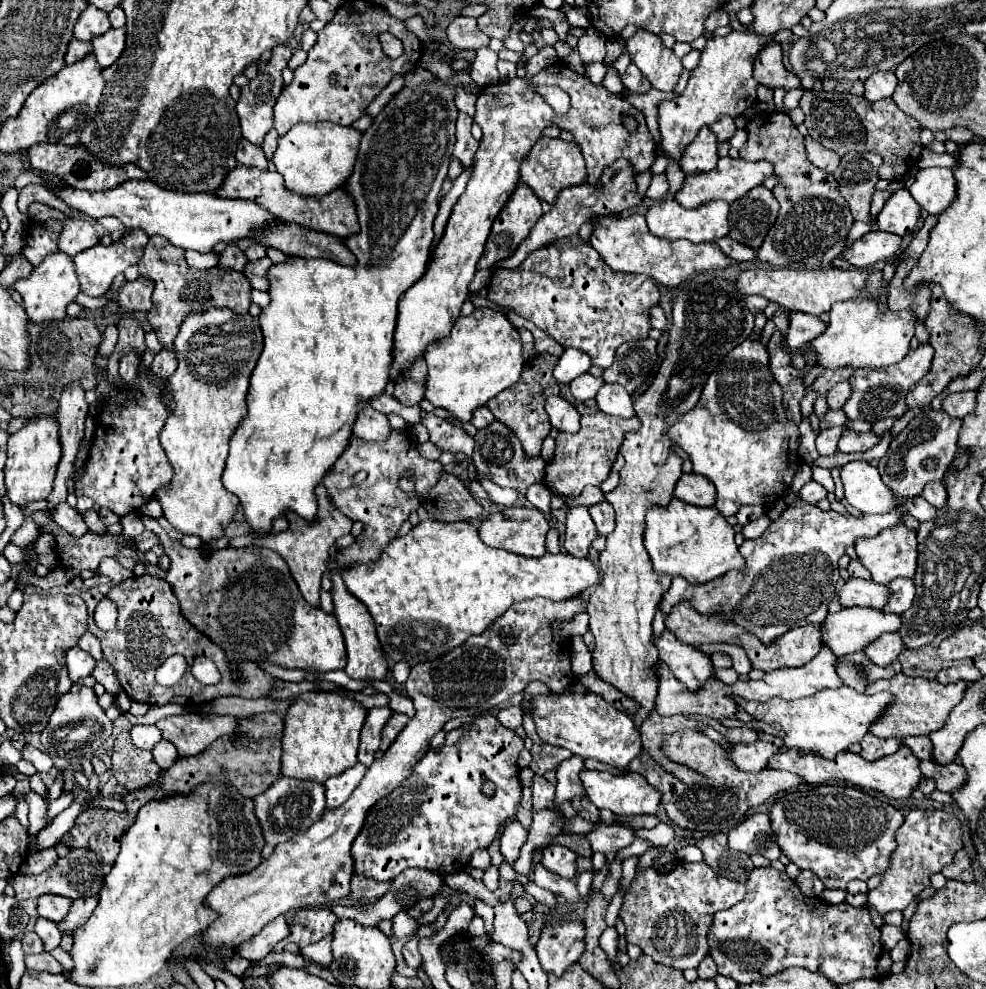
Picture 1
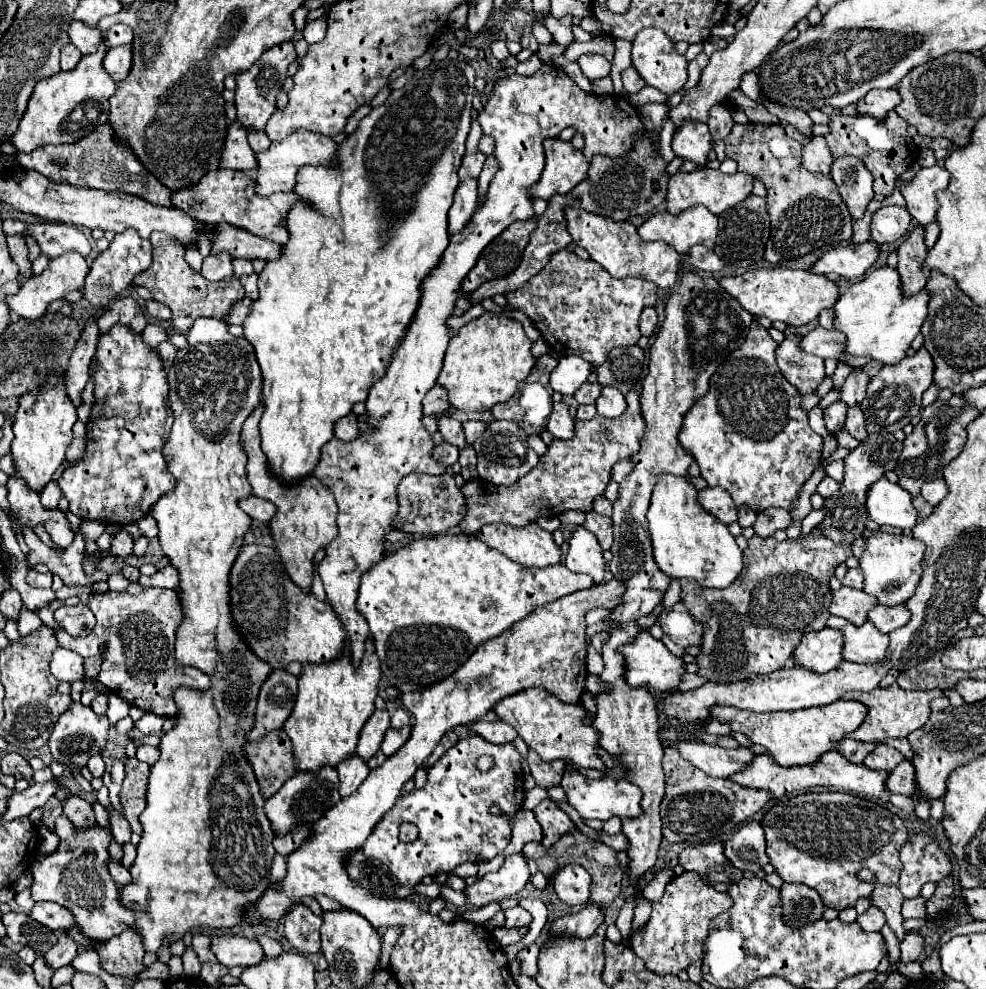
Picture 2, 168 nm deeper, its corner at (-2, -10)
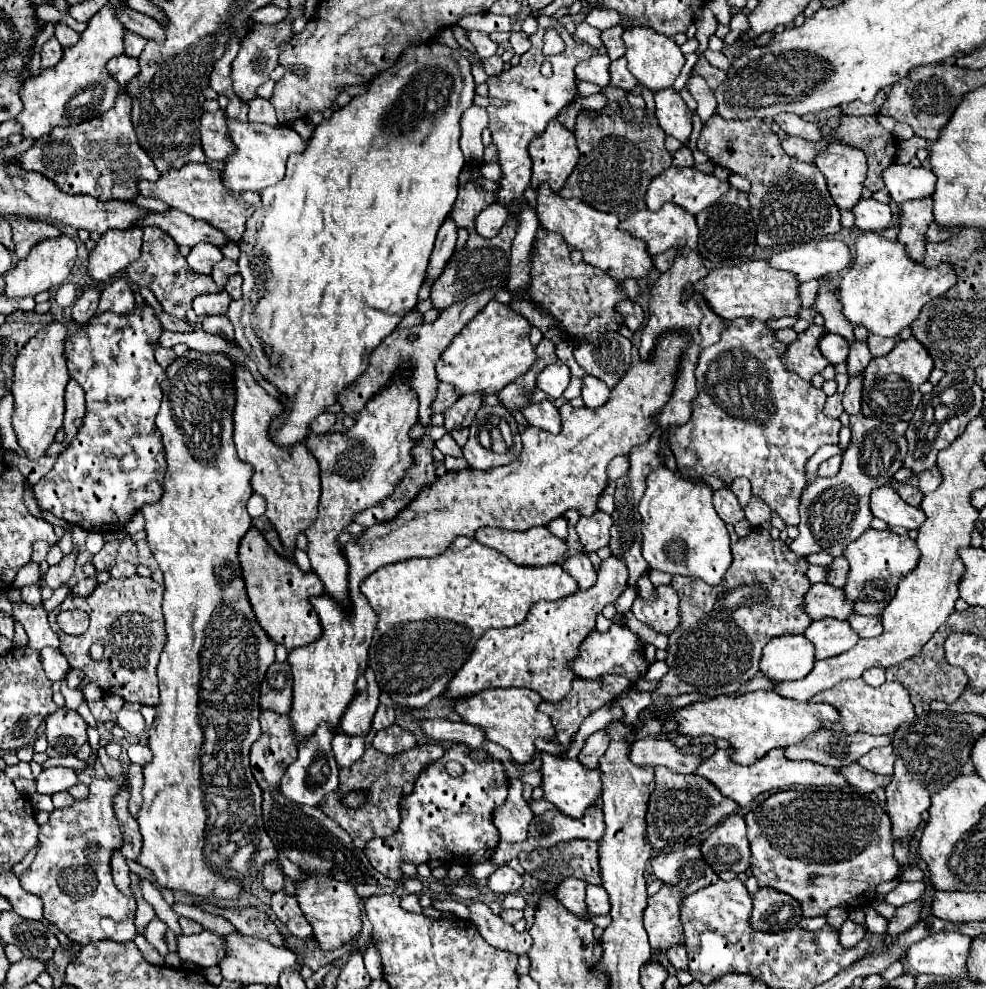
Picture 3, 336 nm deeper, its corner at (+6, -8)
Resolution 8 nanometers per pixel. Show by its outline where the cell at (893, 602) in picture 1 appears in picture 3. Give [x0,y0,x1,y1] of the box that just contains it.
[848,613,882,639]

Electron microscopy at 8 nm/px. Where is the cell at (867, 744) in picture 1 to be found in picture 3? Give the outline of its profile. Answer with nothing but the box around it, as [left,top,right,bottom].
[858,745,896,775]

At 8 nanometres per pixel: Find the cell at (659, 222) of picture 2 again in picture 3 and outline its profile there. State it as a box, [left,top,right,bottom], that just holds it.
[618,203,698,255]

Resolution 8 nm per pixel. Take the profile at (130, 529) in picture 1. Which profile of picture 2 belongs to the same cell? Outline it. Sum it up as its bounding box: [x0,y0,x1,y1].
[110,531,134,557]

